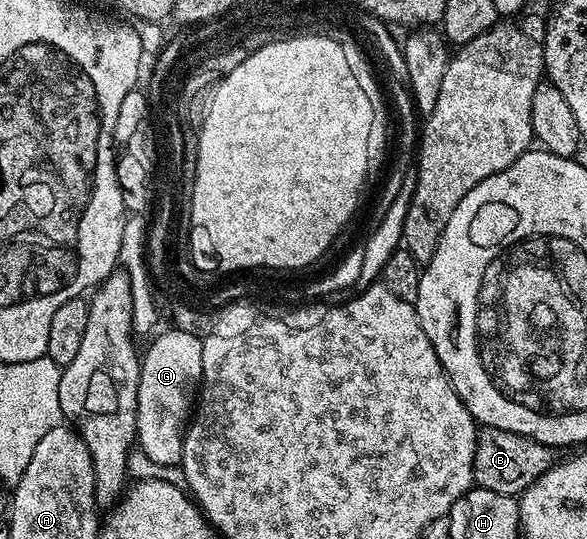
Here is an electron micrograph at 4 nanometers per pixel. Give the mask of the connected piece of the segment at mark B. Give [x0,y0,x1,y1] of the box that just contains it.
[474,427,556,497]

